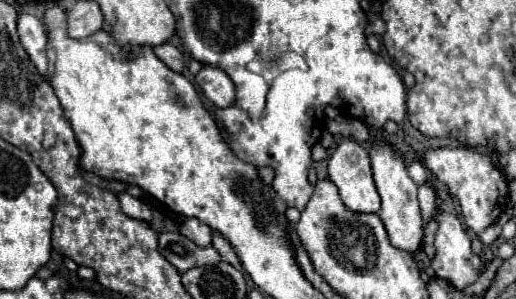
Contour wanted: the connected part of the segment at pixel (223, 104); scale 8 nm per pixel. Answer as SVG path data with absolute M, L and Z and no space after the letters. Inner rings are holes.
M204 66L198 72L196 82L218 108L228 108L236 104L236 88L224 70Z

